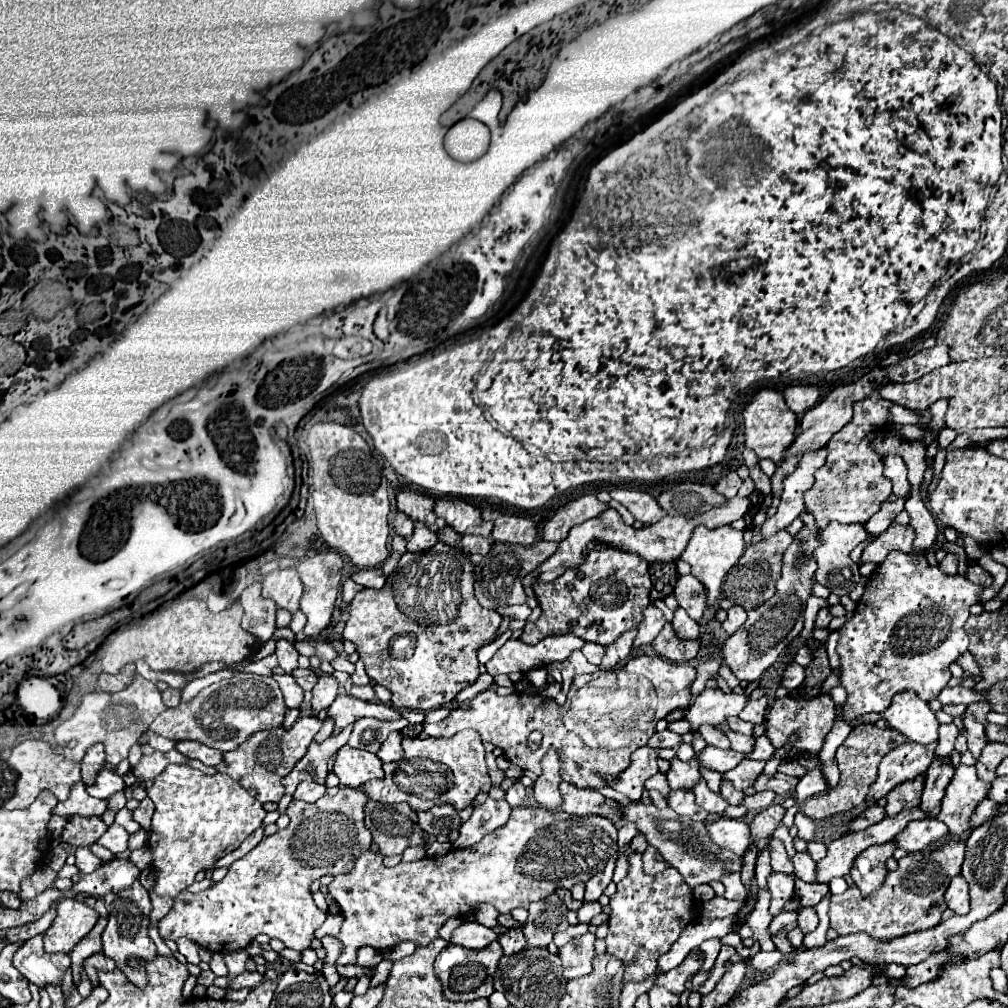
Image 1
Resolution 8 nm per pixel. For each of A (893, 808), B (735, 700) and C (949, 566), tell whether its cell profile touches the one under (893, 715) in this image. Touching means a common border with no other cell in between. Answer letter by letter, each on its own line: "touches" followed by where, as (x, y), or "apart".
A: apart
B: apart
C: apart

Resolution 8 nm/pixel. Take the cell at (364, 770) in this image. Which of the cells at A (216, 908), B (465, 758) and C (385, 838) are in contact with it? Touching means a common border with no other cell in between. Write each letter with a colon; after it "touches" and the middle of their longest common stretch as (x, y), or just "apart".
A: touches (350, 787)
B: touches (375, 778)
C: apart

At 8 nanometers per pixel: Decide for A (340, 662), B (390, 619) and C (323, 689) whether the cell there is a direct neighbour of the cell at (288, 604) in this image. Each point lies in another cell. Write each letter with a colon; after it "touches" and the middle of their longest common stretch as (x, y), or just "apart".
A: apart
B: apart
C: apart

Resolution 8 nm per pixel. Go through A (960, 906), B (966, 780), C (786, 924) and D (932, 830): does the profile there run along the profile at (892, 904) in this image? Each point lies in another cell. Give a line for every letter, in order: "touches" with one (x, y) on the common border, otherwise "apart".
A: touches (946, 889)
B: touches (955, 837)
C: apart
D: touches (930, 849)

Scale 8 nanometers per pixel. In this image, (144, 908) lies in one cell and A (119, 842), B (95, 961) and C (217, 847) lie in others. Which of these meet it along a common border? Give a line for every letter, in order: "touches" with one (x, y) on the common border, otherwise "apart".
A: apart
B: touches (109, 957)
C: touches (151, 908)

